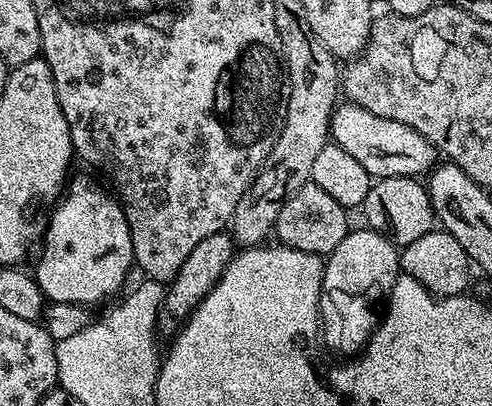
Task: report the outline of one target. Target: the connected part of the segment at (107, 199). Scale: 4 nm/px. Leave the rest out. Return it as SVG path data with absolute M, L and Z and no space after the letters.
M72 175L65 188L65 198L54 205L50 213L51 220L49 216L41 237L39 261L36 262L35 268L33 267L34 278L48 301L56 304L92 306L91 304L99 304L110 296L118 297L124 291L123 283L126 282L131 268L133 272L135 264L133 238L129 234L129 222L123 213L122 204L108 192L95 188L94 182L87 176Z

